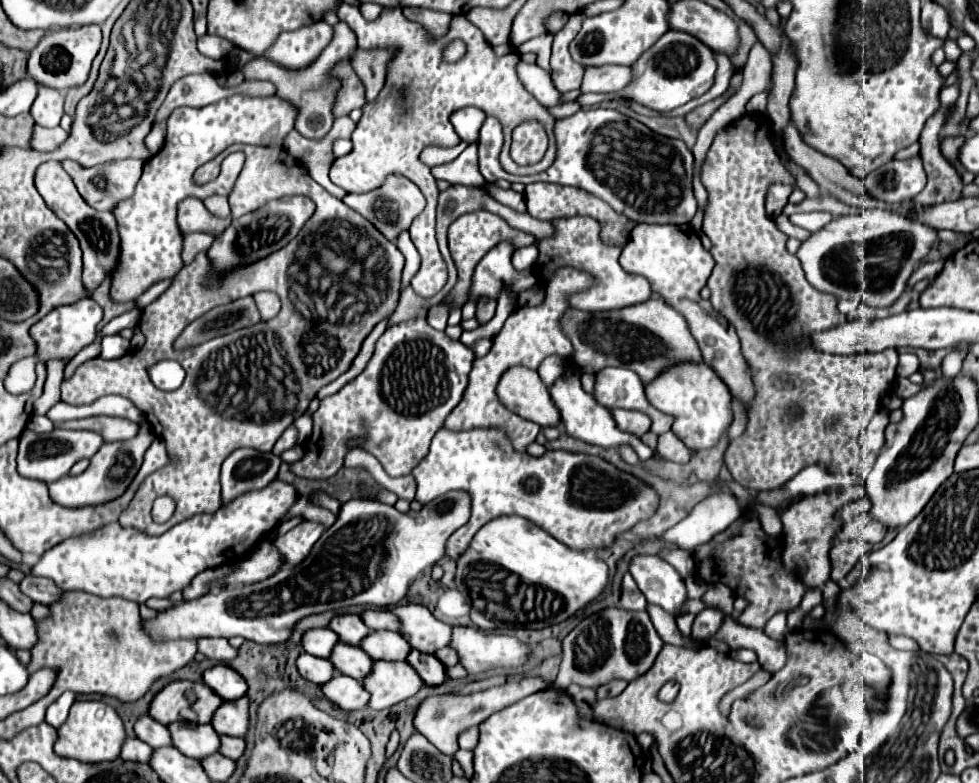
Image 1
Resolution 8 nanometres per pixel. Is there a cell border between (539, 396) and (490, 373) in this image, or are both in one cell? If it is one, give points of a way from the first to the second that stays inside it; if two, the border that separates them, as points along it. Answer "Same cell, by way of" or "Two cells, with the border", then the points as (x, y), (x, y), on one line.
Two cells, with the border (537, 370), (529, 369), (525, 366), (512, 366), (501, 377), (496, 388), (496, 394), (509, 411), (516, 413), (527, 421), (537, 423), (542, 428)

